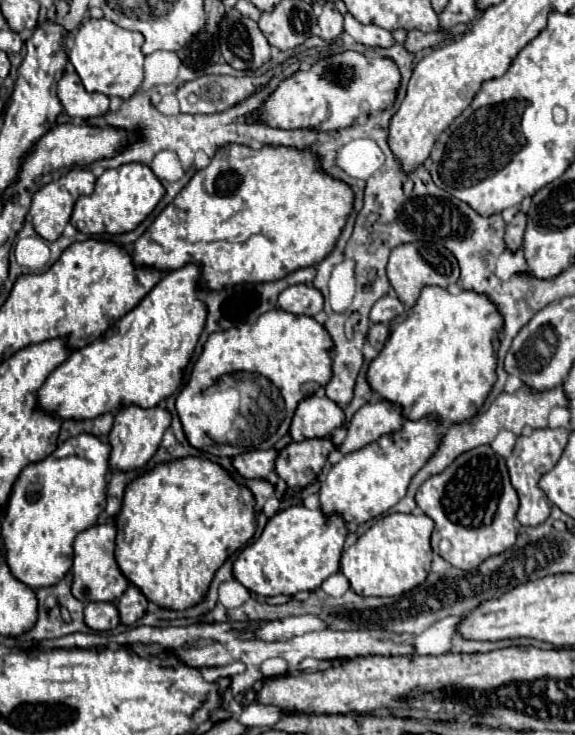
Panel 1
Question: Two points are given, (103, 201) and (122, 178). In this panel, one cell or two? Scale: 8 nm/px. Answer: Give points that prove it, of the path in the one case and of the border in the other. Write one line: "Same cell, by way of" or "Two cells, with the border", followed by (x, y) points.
Same cell, by way of (112, 206), (122, 198)

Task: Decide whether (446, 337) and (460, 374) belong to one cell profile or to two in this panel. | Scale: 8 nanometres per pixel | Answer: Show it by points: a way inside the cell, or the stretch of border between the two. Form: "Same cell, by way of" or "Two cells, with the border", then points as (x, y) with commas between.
Same cell, by way of (454, 367), (465, 371)

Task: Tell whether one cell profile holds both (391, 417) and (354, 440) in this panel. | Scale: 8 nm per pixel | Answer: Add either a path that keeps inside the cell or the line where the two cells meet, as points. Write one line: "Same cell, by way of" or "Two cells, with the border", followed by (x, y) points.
Same cell, by way of (381, 429)

